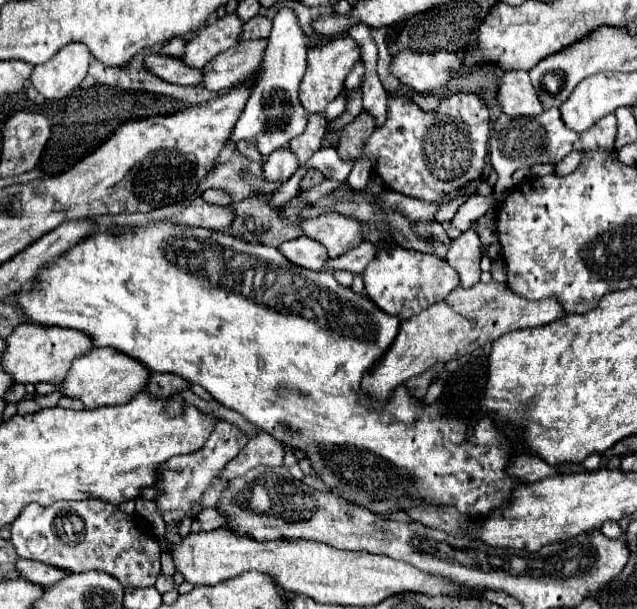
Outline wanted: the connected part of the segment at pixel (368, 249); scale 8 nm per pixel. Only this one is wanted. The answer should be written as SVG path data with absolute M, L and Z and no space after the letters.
M360 243L358 247L350 249L348 253L336 257L336 259L326 259L326 269L330 271L336 271L336 269L342 269L342 271L352 271L352 273L362 273L364 267L368 265L368 261L374 257L374 253L378 253L382 247L390 247L390 245L372 245L372 243Z

